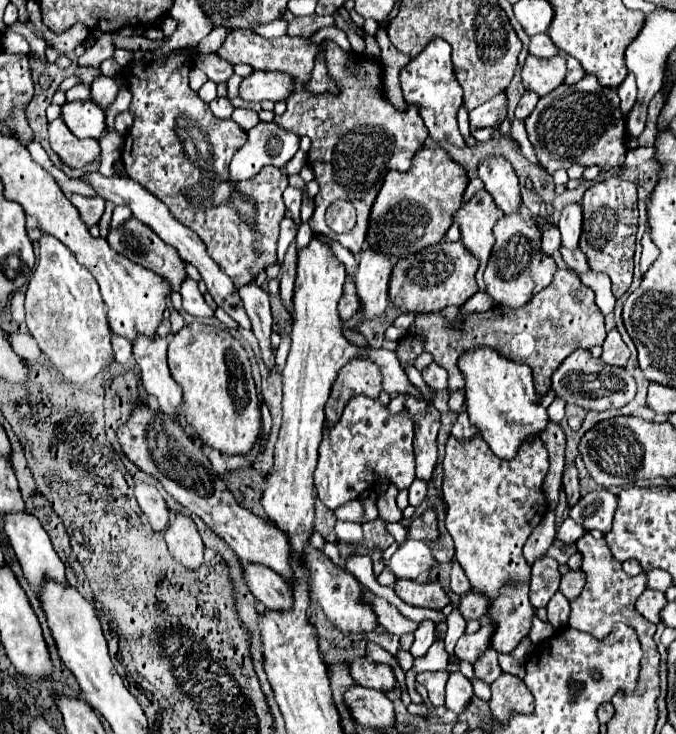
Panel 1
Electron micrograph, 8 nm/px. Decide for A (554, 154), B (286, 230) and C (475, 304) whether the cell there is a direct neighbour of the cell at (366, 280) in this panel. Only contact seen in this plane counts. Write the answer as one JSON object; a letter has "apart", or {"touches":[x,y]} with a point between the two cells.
{"A":"apart","B":"apart","C":"apart"}

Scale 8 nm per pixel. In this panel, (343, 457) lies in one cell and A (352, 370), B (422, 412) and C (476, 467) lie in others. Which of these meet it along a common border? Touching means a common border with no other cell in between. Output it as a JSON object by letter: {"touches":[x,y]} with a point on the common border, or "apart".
{"A":{"touches":[347,401]},"B":{"touches":[412,441]},"C":"apart"}

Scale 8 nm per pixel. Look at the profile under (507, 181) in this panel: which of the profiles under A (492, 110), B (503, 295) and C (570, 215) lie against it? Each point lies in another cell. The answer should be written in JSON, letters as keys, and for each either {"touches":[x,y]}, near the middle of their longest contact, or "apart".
{"A":"apart","B":{"touches":[514,210]},"C":"apart"}

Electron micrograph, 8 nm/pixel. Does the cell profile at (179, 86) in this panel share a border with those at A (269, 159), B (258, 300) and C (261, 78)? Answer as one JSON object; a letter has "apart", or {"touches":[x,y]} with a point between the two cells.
{"A":{"touches":[249,177]},"B":{"touches":[246,282]},"C":"apart"}

